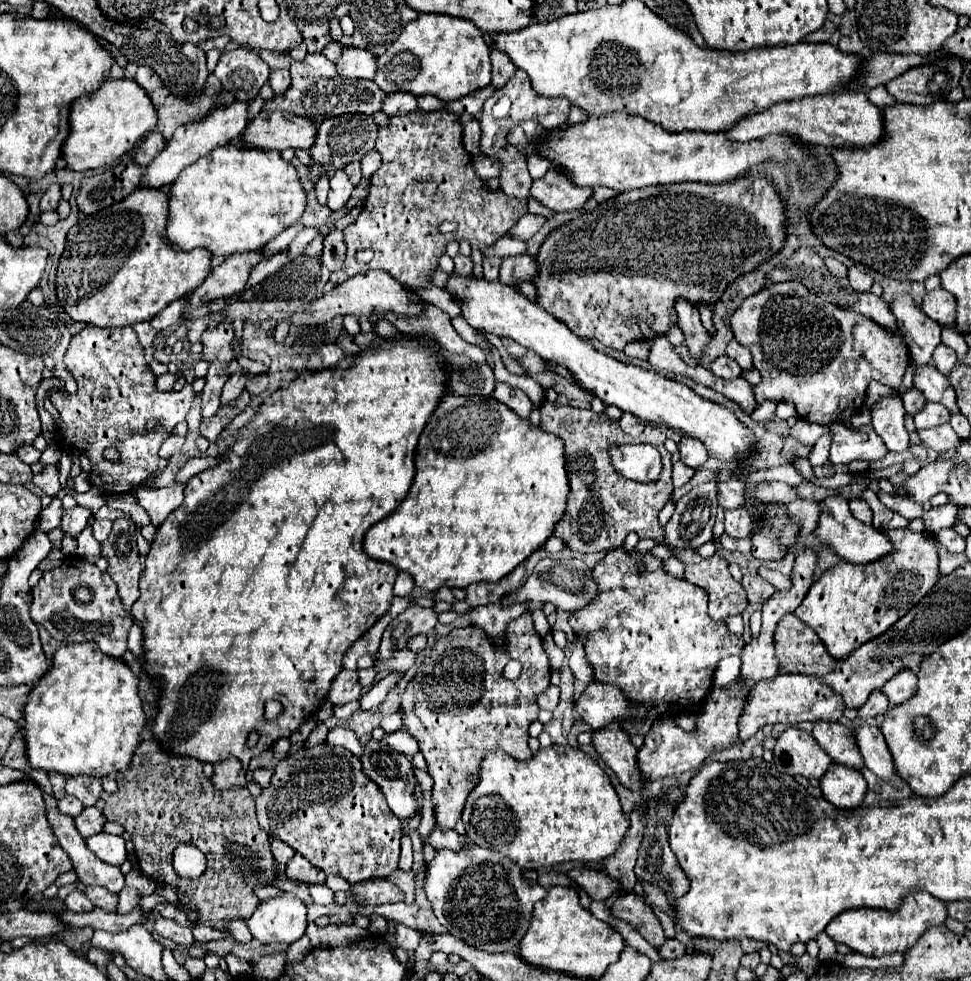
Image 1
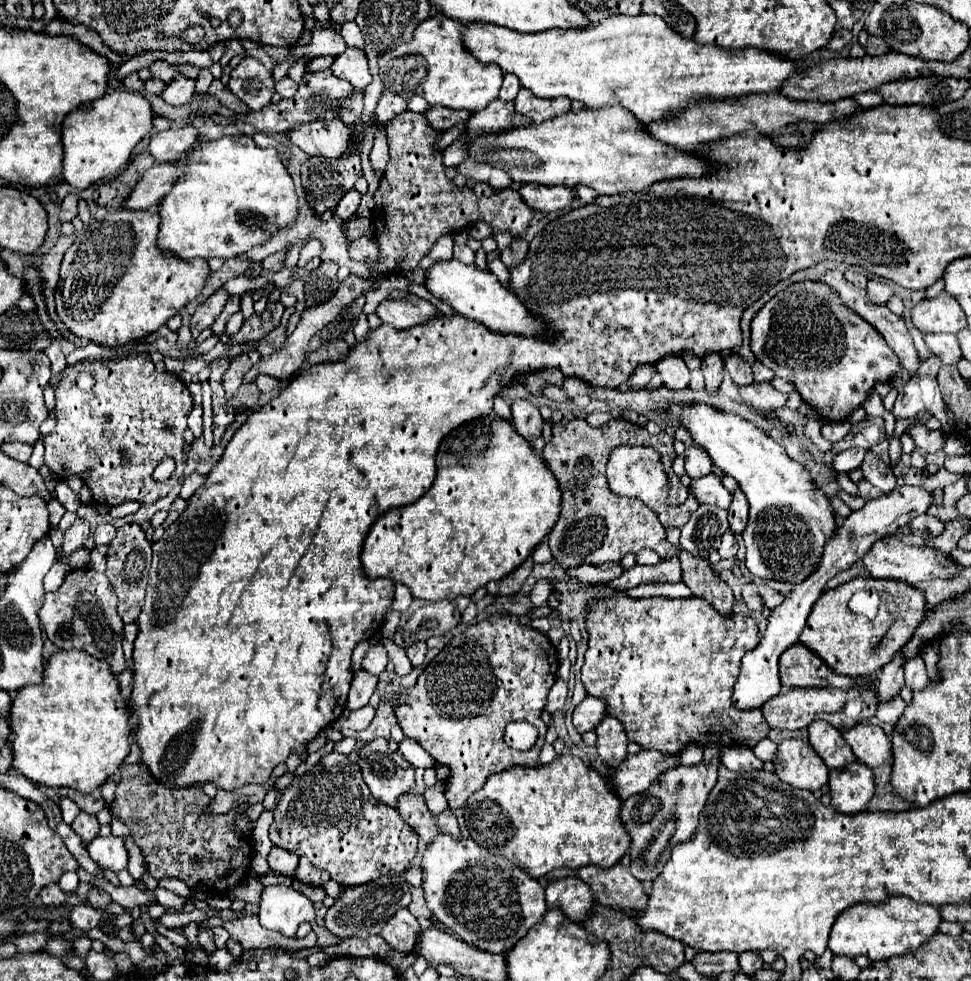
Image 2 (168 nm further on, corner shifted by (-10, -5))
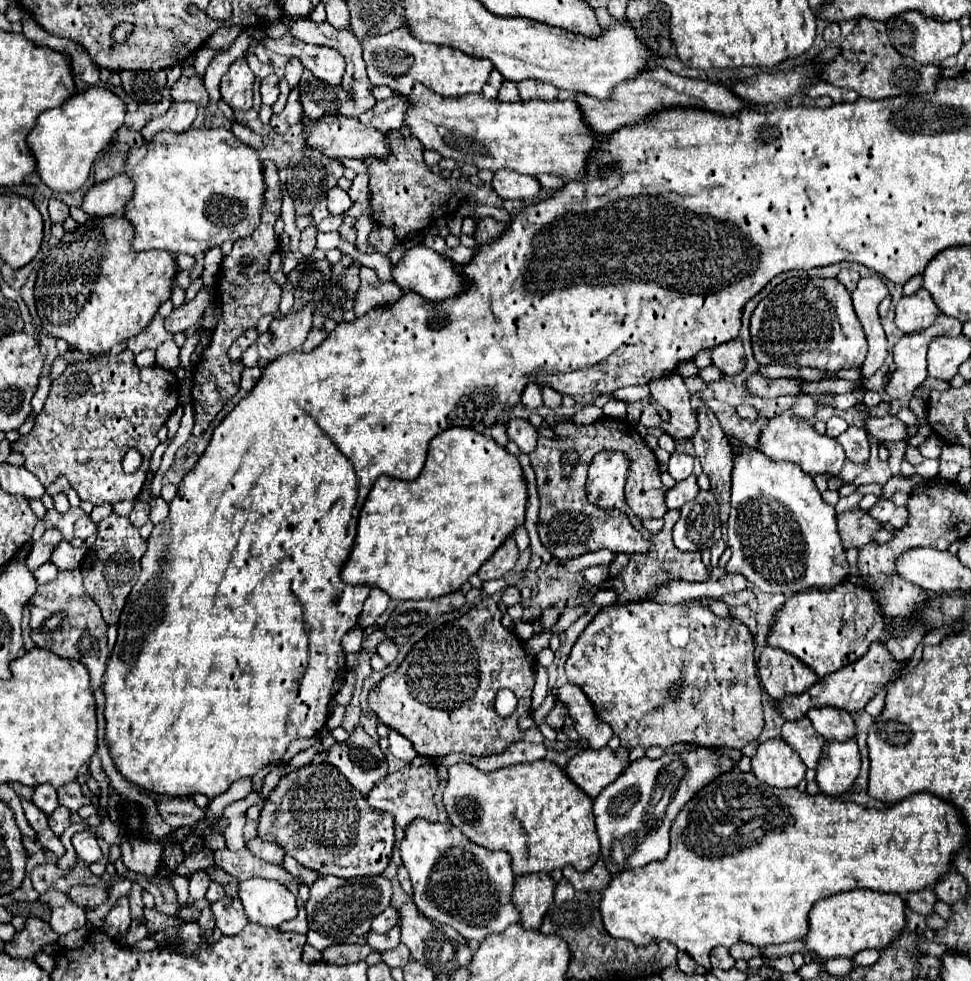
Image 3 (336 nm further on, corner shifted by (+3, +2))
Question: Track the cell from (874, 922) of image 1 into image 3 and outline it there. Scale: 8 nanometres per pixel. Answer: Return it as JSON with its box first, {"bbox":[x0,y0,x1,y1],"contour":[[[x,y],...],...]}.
{"bbox":[804,889,906,959],"contour":[[[854,889],[820,899],[810,911],[810,933],[804,943],[810,951],[824,959],[832,957],[854,957],[862,949],[884,949],[888,947],[906,927],[906,901],[900,895]]]}

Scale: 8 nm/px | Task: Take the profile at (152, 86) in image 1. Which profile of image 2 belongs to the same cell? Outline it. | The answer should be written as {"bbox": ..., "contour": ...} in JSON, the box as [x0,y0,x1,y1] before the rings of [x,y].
{"bbox":[161,76,195,106],"contour":[[[179,76],[167,84],[161,98],[171,106],[183,106],[183,104],[191,102],[193,94],[195,94],[195,82],[187,76]]]}

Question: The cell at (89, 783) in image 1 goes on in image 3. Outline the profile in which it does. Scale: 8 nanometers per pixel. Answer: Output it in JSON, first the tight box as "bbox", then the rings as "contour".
{"bbox":[58,781,90,811],"contour":[[[72,781],[58,789],[58,801],[60,801],[60,805],[68,807],[70,811],[78,811],[82,805],[90,803],[90,797],[86,797],[82,793],[82,787],[76,781]]]}

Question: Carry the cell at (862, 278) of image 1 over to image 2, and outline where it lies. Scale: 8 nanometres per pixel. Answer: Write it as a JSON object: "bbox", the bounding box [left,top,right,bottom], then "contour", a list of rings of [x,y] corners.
{"bbox":[867,280,895,306],"contour":[[[869,280],[867,294],[869,294],[869,300],[873,300],[873,304],[881,304],[881,306],[885,306],[885,304],[889,302],[889,298],[895,294],[895,290],[893,290],[889,284],[885,284],[885,282]]]}

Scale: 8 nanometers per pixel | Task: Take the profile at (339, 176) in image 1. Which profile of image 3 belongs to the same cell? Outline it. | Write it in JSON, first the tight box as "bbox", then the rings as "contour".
{"bbox":[328,187,352,215],"contour":[[[332,187],[328,191],[328,209],[332,215],[342,215],[344,211],[348,211],[350,205],[352,205],[352,199],[340,187]]]}

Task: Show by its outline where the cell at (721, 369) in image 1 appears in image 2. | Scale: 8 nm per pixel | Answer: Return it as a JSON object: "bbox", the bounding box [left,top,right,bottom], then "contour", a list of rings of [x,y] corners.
{"bbox":[723,352,753,386],"contour":[[[731,352],[731,354],[725,356],[723,362],[725,362],[725,368],[727,368],[727,372],[731,374],[731,378],[733,378],[733,382],[735,382],[737,386],[753,384],[751,364],[749,364],[743,356],[739,356],[737,352]]]}

